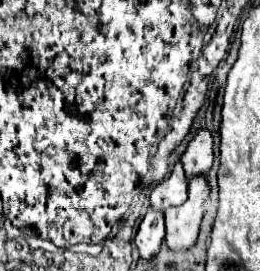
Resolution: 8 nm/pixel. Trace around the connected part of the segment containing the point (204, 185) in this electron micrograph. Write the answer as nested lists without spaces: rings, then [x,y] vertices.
[[[195,176],[189,182],[189,198],[185,204],[165,210],[165,244],[171,250],[191,248],[199,234],[199,224],[203,218],[203,202],[209,198],[207,176]]]

